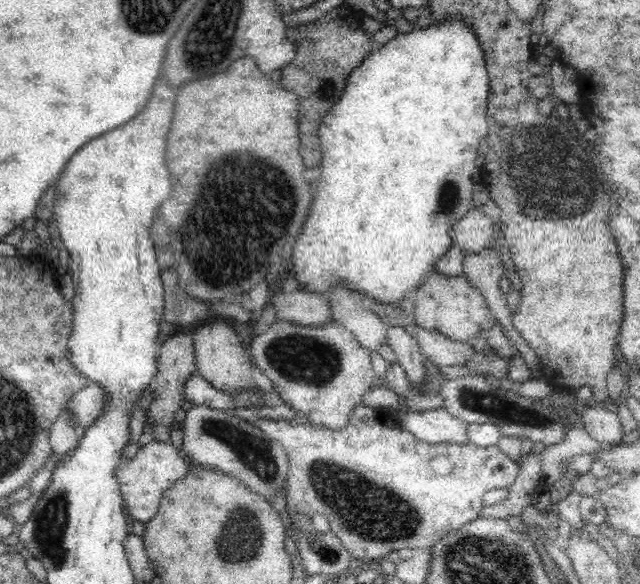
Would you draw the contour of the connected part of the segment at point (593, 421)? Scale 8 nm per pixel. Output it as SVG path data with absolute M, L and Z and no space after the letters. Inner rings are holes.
M592 403L583 409L582 419L587 434L599 444L607 445L621 441L621 423L615 409Z

